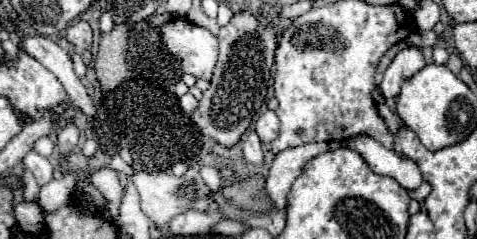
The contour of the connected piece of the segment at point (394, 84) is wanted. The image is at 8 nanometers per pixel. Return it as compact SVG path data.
M403 48L393 62L389 64L389 68L383 74L383 82L381 82L381 92L387 98L395 98L401 90L403 80L411 78L415 72L419 72L425 66L425 58L423 52L419 48Z

